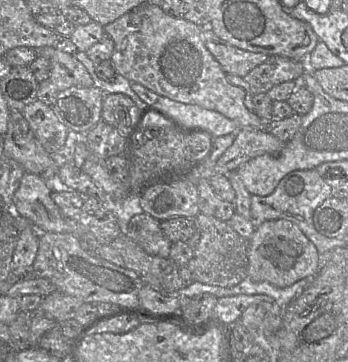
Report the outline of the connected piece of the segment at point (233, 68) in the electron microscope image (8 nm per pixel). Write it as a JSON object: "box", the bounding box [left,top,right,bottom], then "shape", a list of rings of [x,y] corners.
{"box":[202,27,269,78],"shape":[[[202,27],[206,48],[227,75],[244,78],[252,69],[264,63],[269,56],[240,50],[219,39],[208,27]]]}

